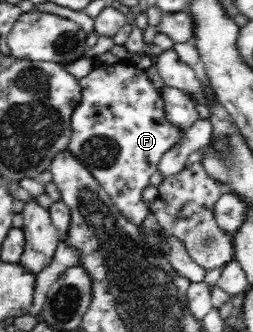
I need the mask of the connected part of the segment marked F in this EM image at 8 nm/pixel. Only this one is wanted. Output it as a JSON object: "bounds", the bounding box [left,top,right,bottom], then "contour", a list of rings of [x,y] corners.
{"bounds":[68,62,187,225],"contour":[[[129,62],[98,64],[78,80],[78,85],[82,88],[82,98],[71,116],[72,137],[68,151],[93,174],[125,218],[140,225],[149,213],[148,204],[141,199],[141,192],[148,186],[150,176],[157,171],[158,161],[183,142],[187,130],[177,128],[169,122],[161,91],[152,84],[145,70],[140,70]]]}

